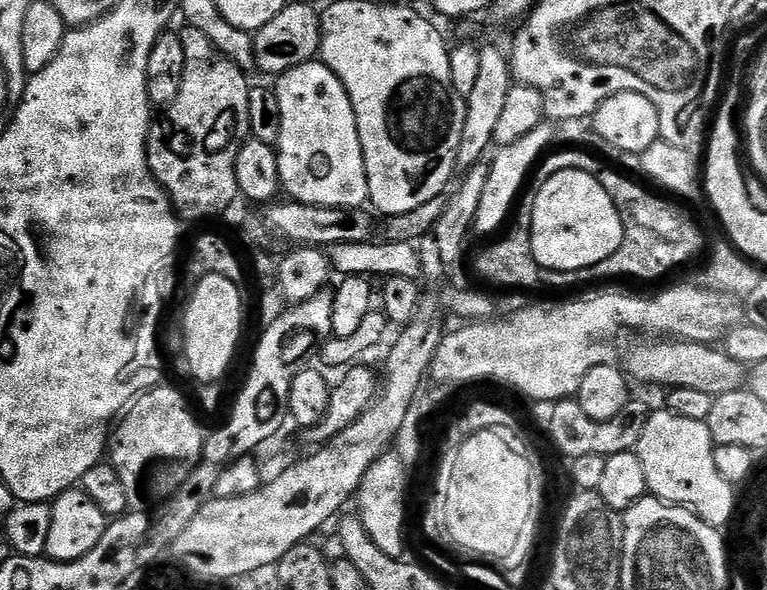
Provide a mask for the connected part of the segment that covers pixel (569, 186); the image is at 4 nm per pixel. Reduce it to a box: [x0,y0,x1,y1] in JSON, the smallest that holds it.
[532,168,624,272]

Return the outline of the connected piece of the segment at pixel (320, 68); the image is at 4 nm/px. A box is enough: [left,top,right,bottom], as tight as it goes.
[274,62,369,208]

